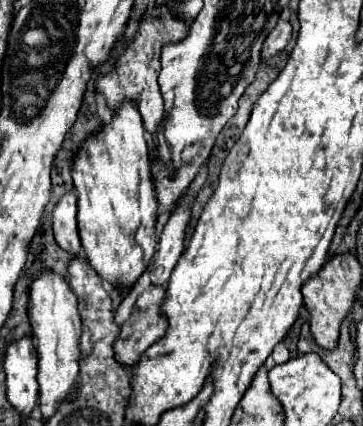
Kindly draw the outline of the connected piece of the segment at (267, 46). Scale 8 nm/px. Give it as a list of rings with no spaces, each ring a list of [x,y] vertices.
[[[279,21],[275,25],[275,29],[269,33],[269,37],[265,39],[263,49],[261,49],[261,57],[269,59],[269,57],[277,55],[279,51],[283,51],[287,47],[289,41],[291,41],[291,25],[289,25],[289,21]]]

